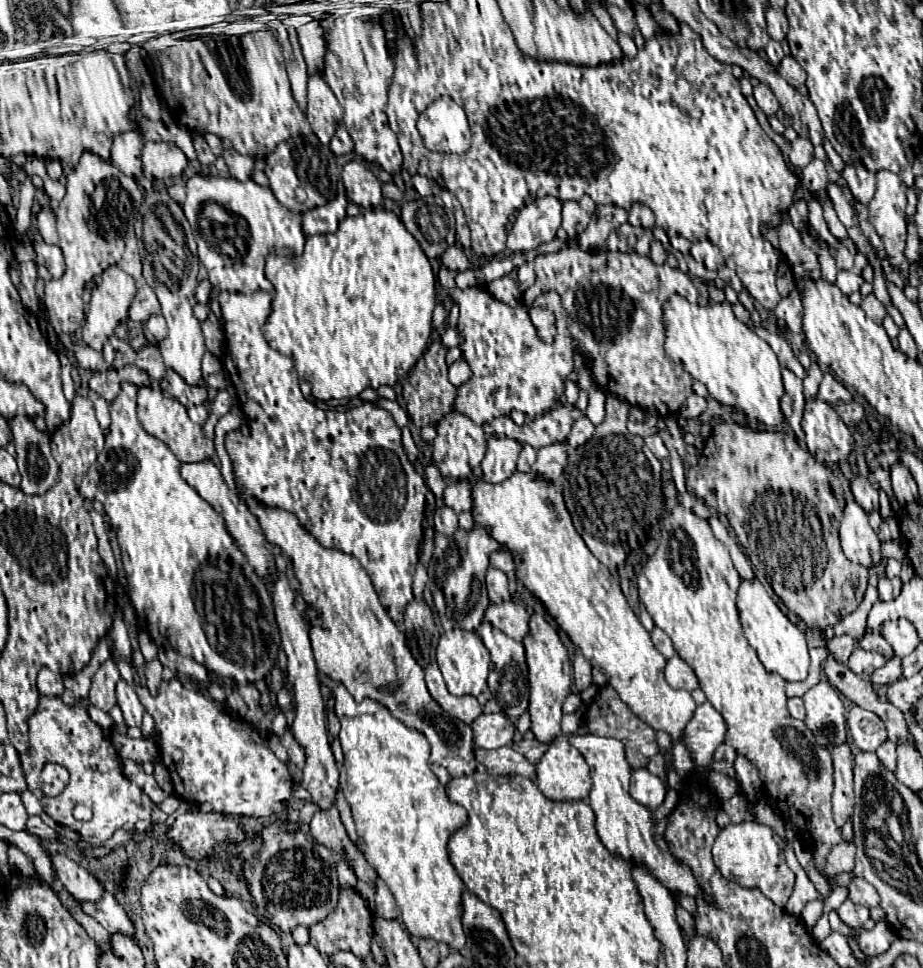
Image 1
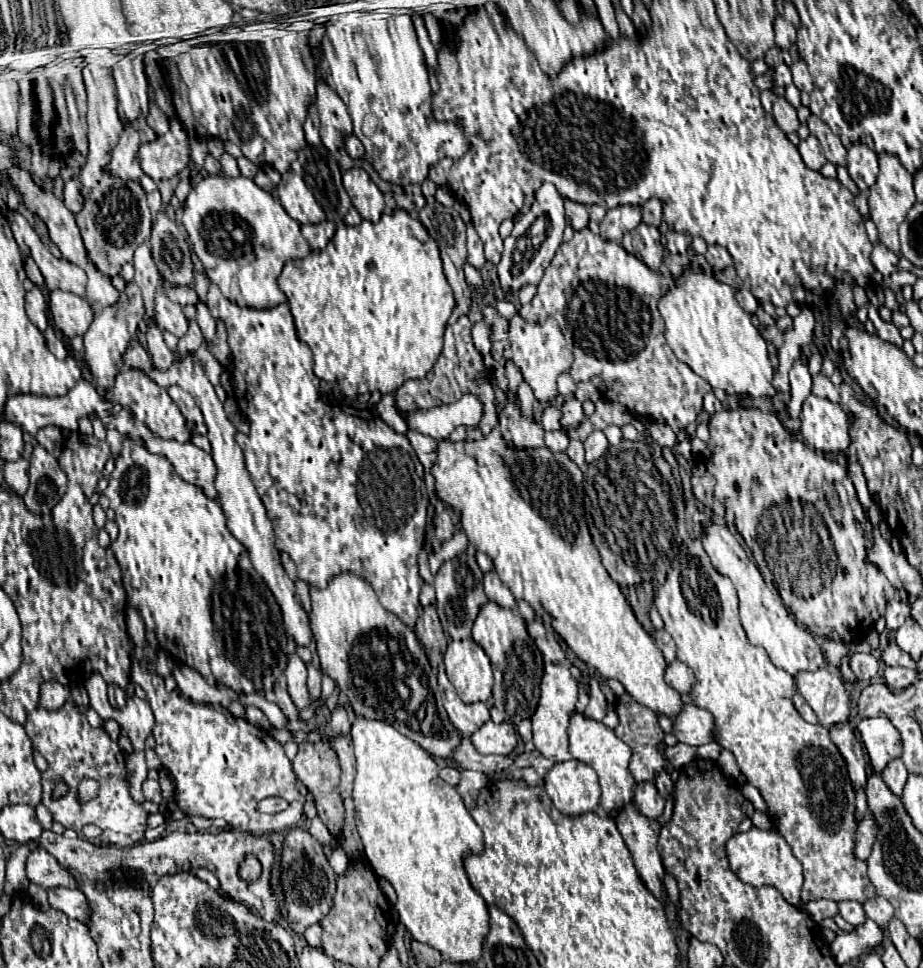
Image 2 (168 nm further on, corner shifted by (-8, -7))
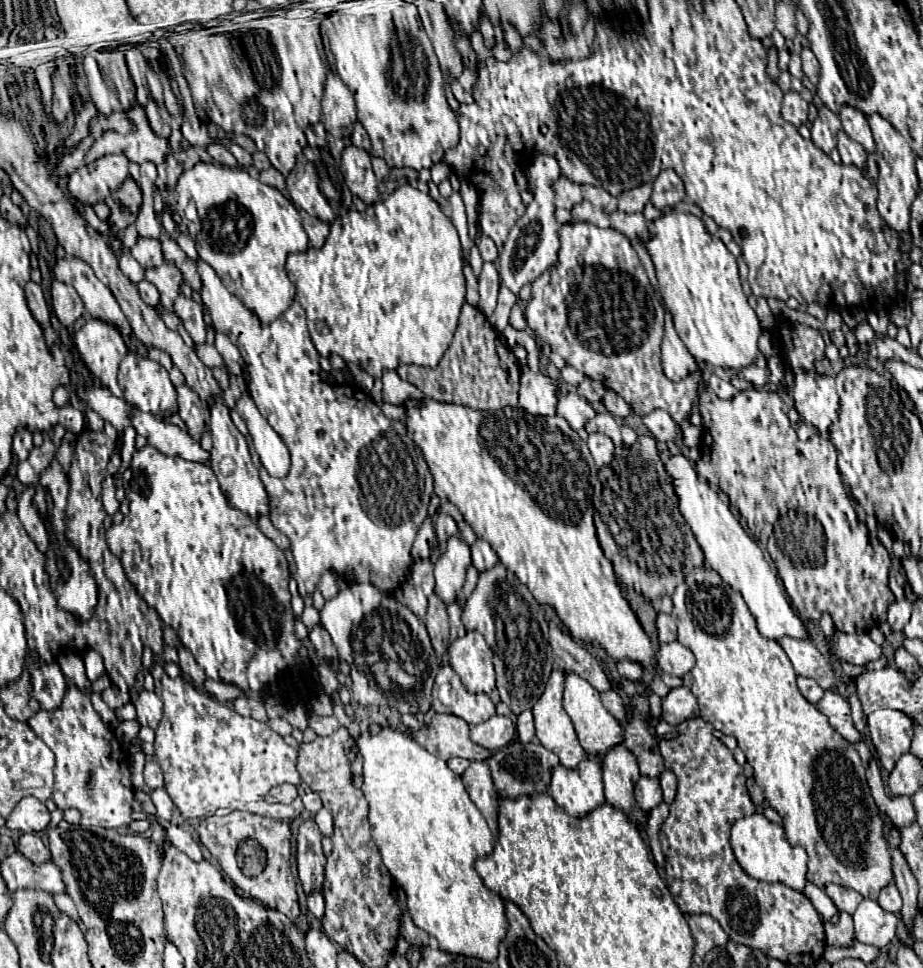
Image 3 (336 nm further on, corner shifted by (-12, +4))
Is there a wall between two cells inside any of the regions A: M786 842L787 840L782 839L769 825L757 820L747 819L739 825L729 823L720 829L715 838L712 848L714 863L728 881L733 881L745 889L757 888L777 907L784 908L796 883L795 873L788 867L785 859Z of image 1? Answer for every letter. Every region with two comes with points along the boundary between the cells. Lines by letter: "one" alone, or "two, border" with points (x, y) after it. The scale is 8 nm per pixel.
A: one

